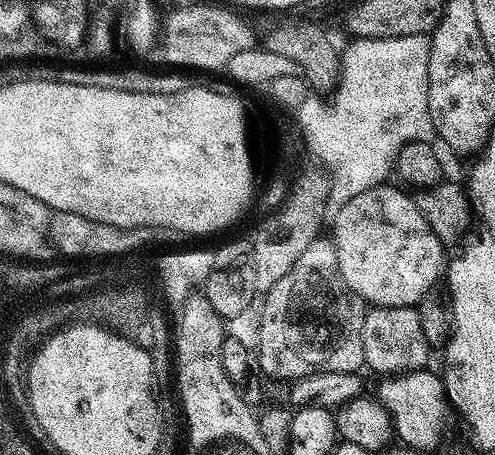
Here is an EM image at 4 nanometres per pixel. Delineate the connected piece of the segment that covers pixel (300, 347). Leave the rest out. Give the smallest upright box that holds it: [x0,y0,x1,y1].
[257,237,369,381]

